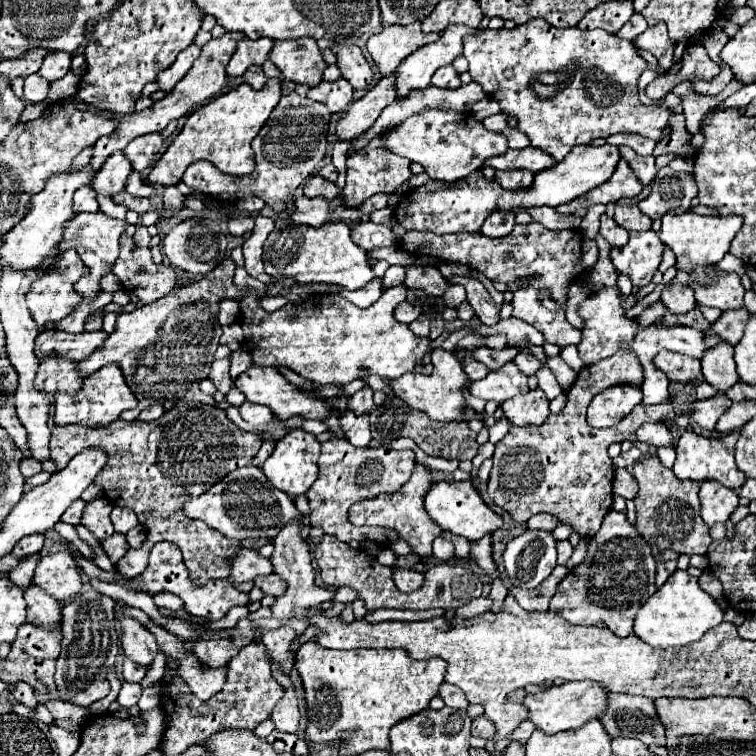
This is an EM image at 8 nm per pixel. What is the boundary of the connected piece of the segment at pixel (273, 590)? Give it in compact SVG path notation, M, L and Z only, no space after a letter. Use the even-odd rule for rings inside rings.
M272 573L272 577L260 577L260 581L254 581L254 585L260 587L266 595L274 595L274 597L284 595L286 587L288 587L288 583L274 573Z

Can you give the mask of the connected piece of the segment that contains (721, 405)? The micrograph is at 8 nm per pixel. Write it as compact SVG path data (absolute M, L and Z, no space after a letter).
M716 393L710 399L704 401L692 401L690 403L690 413L694 417L694 421L708 431L714 431L716 421L720 419L720 415L732 405L732 401L728 397L724 397L724 393Z

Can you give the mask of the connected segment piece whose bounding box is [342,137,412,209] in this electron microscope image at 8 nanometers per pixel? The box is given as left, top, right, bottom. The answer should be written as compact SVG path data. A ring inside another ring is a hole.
M376 137L376 141L372 141L372 145L352 153L346 159L348 175L346 175L346 187L342 191L344 207L348 207L348 209L360 207L368 197L372 197L376 193L394 193L404 181L408 181L412 177L410 161L404 161L402 157L396 157L394 153L384 153L384 149L380 149L378 145L380 145L380 137Z

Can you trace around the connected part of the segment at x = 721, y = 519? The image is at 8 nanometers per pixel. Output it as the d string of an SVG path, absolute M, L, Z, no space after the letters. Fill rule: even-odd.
M704 481L700 485L700 503L702 519L708 525L726 523L738 507L738 495L732 489L724 489L724 485L716 485L716 481Z

